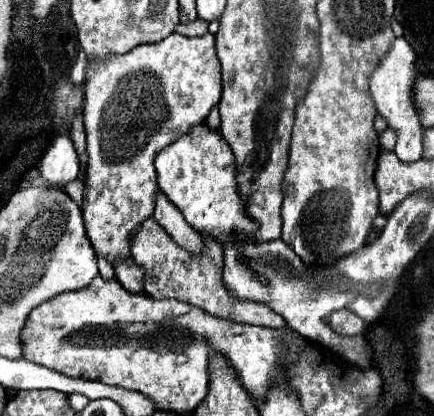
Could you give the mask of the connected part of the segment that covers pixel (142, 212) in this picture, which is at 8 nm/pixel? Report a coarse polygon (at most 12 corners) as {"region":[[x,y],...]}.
{"region":[[215,37],[87,59],[83,221],[131,259],[155,155],[219,99]]}

